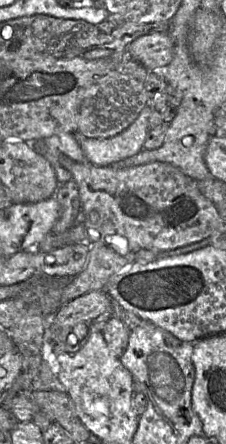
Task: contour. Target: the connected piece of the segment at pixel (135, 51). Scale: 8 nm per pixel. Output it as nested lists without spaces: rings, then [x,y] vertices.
[[[152,32],[130,43],[127,54],[149,71],[160,72],[171,62],[174,45],[167,33]]]

